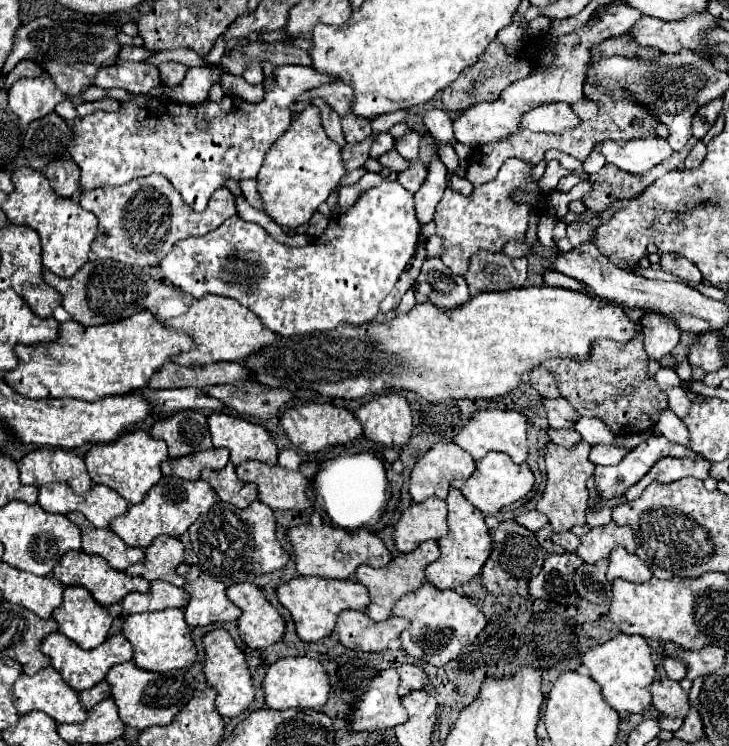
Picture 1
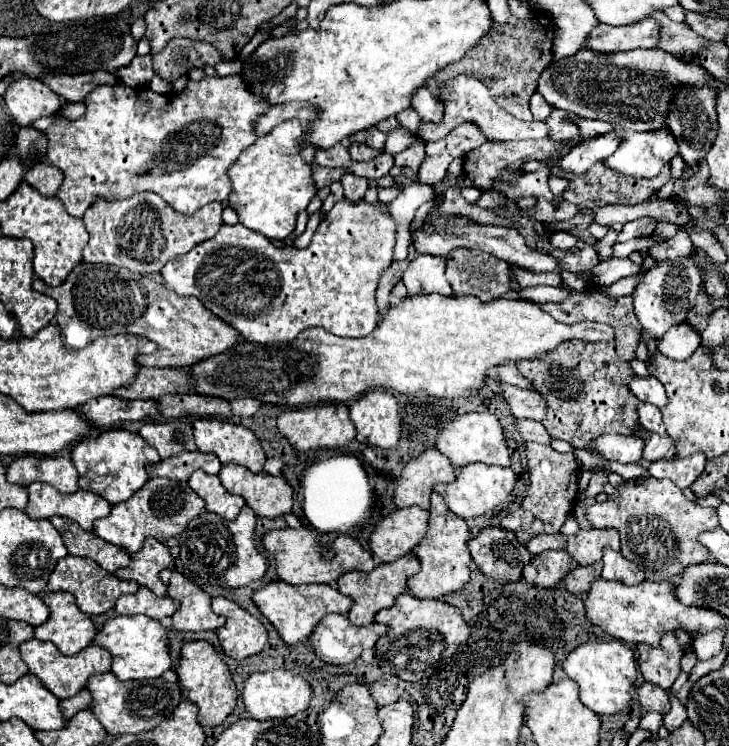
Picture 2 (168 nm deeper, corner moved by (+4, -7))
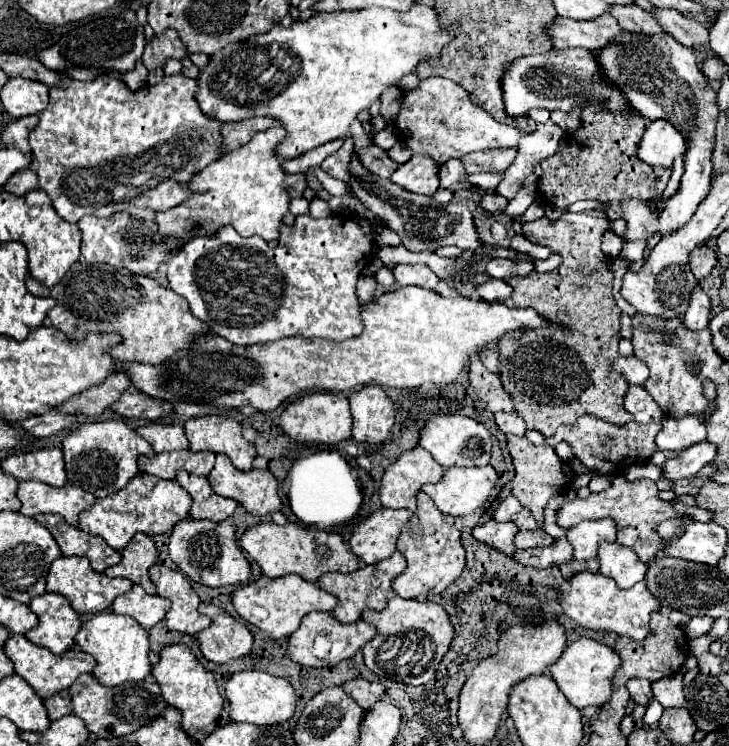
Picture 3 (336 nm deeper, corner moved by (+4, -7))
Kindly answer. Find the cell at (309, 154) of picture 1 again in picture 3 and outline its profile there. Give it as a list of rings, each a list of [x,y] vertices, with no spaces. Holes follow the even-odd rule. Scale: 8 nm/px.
[[[274,126],[258,132],[252,140],[232,152],[222,154],[218,160],[200,170],[186,184],[190,188],[188,200],[156,214],[160,236],[174,236],[180,246],[198,236],[212,236],[222,226],[234,226],[234,230],[248,236],[262,236],[266,242],[278,240],[282,216],[288,212],[290,196],[284,188],[282,160],[276,156],[276,146],[286,136],[284,128]]]

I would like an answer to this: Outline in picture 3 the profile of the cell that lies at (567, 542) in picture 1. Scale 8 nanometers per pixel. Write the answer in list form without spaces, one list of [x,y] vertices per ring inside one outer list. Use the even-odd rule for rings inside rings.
[[[542,528],[538,530],[526,530],[526,532],[518,532],[514,536],[514,544],[516,548],[536,548],[536,546],[550,546],[554,542],[552,536],[548,536]]]

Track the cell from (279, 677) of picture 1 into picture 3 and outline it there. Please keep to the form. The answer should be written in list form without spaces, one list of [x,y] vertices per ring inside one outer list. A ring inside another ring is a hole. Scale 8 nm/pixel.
[[[244,670],[234,672],[226,686],[226,698],[230,702],[230,720],[232,722],[248,722],[256,726],[270,726],[286,722],[296,708],[296,694],[292,684],[286,678],[276,678],[260,670]]]

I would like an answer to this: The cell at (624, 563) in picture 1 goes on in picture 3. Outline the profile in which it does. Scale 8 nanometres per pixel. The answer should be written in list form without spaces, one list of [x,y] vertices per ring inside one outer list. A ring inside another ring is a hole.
[[[600,542],[598,546],[598,560],[600,560],[600,574],[612,578],[618,588],[630,588],[640,582],[646,574],[646,564],[640,562],[636,552],[628,546]]]

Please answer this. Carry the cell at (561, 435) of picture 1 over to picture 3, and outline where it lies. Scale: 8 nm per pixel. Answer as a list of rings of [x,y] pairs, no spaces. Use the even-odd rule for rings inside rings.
[[[494,412],[494,422],[504,434],[508,432],[518,434],[518,436],[526,434],[526,426],[522,424],[522,420],[518,420],[518,414],[514,412]]]

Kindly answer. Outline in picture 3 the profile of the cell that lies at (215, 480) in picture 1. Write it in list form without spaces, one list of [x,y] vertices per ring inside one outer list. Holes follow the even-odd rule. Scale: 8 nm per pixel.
[[[184,470],[178,472],[176,480],[180,480],[180,486],[192,496],[194,504],[188,512],[190,518],[196,520],[212,520],[212,522],[222,522],[226,518],[230,518],[238,506],[236,500],[232,498],[220,498],[212,492],[210,482],[204,476],[196,476],[196,474],[188,474]]]

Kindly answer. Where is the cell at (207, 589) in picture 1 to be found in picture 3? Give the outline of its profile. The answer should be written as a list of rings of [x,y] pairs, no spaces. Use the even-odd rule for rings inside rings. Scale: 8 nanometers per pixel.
[[[154,564],[148,570],[148,574],[156,586],[156,592],[172,602],[164,618],[170,630],[194,636],[210,626],[210,618],[198,612],[198,604],[200,604],[198,594],[192,590],[190,582],[180,572],[164,564]]]

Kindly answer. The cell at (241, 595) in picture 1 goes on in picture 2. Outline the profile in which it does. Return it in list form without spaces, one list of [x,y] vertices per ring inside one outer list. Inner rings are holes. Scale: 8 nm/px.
[[[224,596],[212,600],[212,610],[226,616],[226,624],[218,630],[218,638],[228,656],[242,660],[264,650],[268,644],[268,632],[258,618]]]

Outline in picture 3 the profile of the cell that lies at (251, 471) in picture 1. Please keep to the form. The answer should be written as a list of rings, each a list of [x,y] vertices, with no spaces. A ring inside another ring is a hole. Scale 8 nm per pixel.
[[[216,454],[216,464],[206,478],[208,478],[208,482],[212,482],[212,490],[218,496],[236,500],[238,504],[242,504],[246,508],[246,512],[250,512],[254,516],[266,516],[266,514],[272,514],[272,512],[280,510],[282,502],[280,502],[280,496],[278,496],[278,482],[276,482],[276,478],[272,476],[270,470],[252,468],[252,470],[242,472],[242,470],[232,466],[228,456]]]

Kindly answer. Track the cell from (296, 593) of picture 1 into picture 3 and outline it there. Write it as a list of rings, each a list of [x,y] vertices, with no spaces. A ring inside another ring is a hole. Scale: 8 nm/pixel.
[[[288,574],[282,578],[266,578],[260,576],[254,582],[248,582],[232,592],[232,604],[236,612],[262,632],[266,632],[272,638],[288,638],[298,626],[304,614],[312,610],[332,610],[338,600],[336,596],[320,590],[314,582],[306,582],[296,574]]]

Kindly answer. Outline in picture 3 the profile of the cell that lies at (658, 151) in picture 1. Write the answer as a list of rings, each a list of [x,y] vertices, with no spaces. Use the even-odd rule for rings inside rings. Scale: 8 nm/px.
[[[656,120],[646,126],[638,148],[638,158],[650,166],[670,168],[672,160],[688,150],[686,138],[666,120]]]

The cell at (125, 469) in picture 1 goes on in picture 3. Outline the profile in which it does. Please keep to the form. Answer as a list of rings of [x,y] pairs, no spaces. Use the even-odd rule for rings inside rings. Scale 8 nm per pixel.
[[[120,418],[82,424],[64,438],[62,452],[68,482],[92,492],[96,498],[110,496],[124,488],[138,474],[138,456],[154,456],[152,446],[132,428],[128,428]]]

